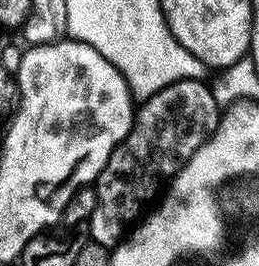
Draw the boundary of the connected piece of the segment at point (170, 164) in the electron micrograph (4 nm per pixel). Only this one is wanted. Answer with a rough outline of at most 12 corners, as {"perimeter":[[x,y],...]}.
{"perimeter":[[202,79],[137,106],[92,186],[109,250],[218,126]]}

